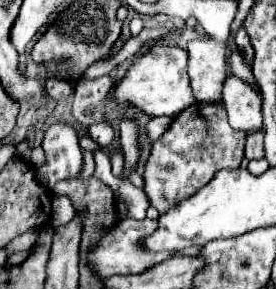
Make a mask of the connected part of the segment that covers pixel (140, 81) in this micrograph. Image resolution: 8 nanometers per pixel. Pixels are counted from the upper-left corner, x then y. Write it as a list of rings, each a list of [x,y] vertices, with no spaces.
[[[155,45],[145,53],[135,55],[131,67],[123,75],[123,79],[115,85],[113,95],[119,107],[131,105],[141,109],[149,117],[163,117],[163,115],[175,117],[187,105],[195,103],[187,77],[187,51],[179,47]]]

